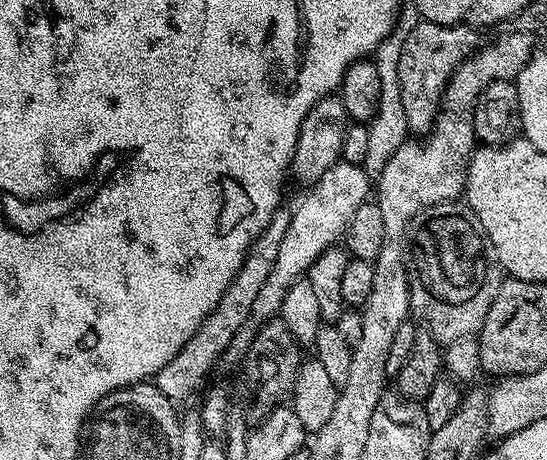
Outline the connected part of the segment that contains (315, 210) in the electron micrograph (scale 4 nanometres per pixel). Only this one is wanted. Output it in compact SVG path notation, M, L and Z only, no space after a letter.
M341 162L330 166L330 170L326 170L326 174L322 174L322 178L305 191L308 193L301 198L300 205L292 208L290 230L286 230L286 238L282 238L278 258L274 258L274 270L270 270L270 278L266 278L262 290L258 290L252 311L253 325L259 326L273 319L279 313L282 298L286 298L286 290L290 290L290 286L307 273L318 254L333 247L343 237L358 206L369 203L368 183L370 177L361 165Z

